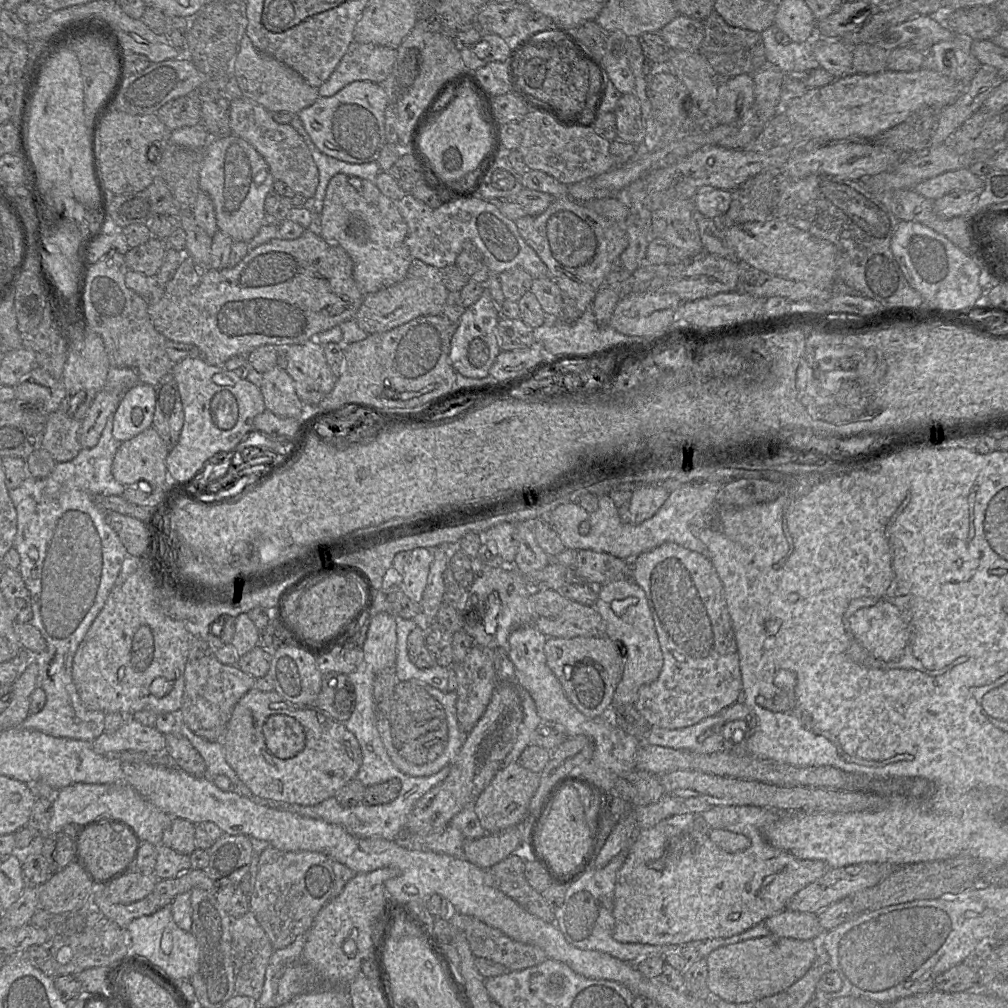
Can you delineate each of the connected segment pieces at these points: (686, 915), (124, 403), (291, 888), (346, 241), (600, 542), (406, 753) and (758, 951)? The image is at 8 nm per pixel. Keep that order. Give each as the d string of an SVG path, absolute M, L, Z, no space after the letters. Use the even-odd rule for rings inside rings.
M716 805L704 812L685 810L681 814L670 816L655 826L641 830L636 834L628 855L617 873L613 916L615 926L613 937L622 943L642 943L649 945L679 945L693 941L728 938L749 930L786 909L788 901L801 889L821 878L829 869L829 865L821 860L799 859L789 852L770 845L763 836L762 829L775 819L776 809L747 805Z
M139 382L129 389L114 413L113 437L122 443L151 427L155 406L154 386Z
M270 846L260 854L254 889L249 896L250 911L267 934L274 950L285 948L309 930L319 911L332 900L334 884L332 860L324 853L281 851Z
M345 174L334 175L327 186L320 213L320 236L343 248L353 262L353 278L365 294L372 294L401 282L412 262L405 239L407 225L394 201L384 196L374 182Z
M691 483L683 485L674 491L669 492L669 496L658 511L651 518L638 525L623 522L620 518L618 508L608 495L598 496L598 509L595 512L587 512L578 503L566 503L556 507L549 513L548 517L540 519L545 519L549 522L551 527L559 535L566 549L573 549L577 551L592 550L595 552L608 553L623 560L633 560L641 553L650 551L663 543L673 542L708 557L707 547L698 538L698 531L706 528L719 528L719 510L721 507L715 504L715 496L721 486L722 484L716 483ZM583 521L588 521L590 523L590 531L587 535L581 535L579 532L579 525Z
M420 680L398 681L392 697L389 723L393 745L406 761L423 765L435 760L448 741L447 716L441 703L420 685Z
M778 937L750 938L712 951L707 957L707 986L714 999L749 1003L780 993L799 980L816 959L817 942Z

